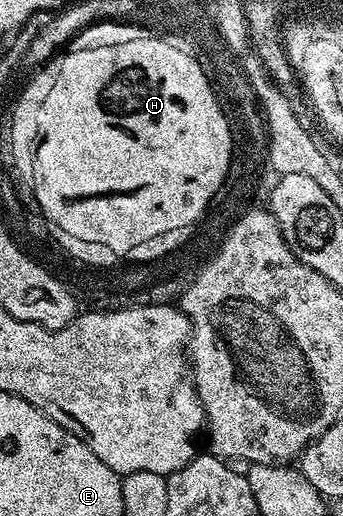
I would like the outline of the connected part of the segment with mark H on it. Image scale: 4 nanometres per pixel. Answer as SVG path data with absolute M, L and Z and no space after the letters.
M146 36L129 44L120 44L115 49L69 52L63 56L63 74L59 74L59 82L55 82L55 90L51 90L51 98L47 98L43 114L39 114L39 154L35 154L33 186L38 188L40 201L47 207L50 220L57 224L61 234L79 234L79 238L91 238L91 242L107 242L107 246L115 246L115 250L127 250L127 246L135 246L139 238L159 234L159 230L171 230L171 226L183 226L183 222L190 223L202 210L208 195L218 186L226 166L226 150L230 147L229 124L223 112L217 112L215 116L216 104L213 88L209 80L205 80L199 61L188 51L173 48L163 36Z

